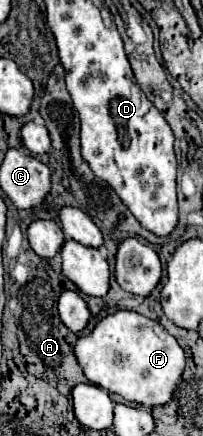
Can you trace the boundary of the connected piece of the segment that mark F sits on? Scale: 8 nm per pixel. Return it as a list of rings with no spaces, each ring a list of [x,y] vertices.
[[[136,311],[106,315],[92,333],[78,337],[74,355],[90,383],[144,407],[168,403],[184,371],[184,351],[178,341],[160,323]]]

